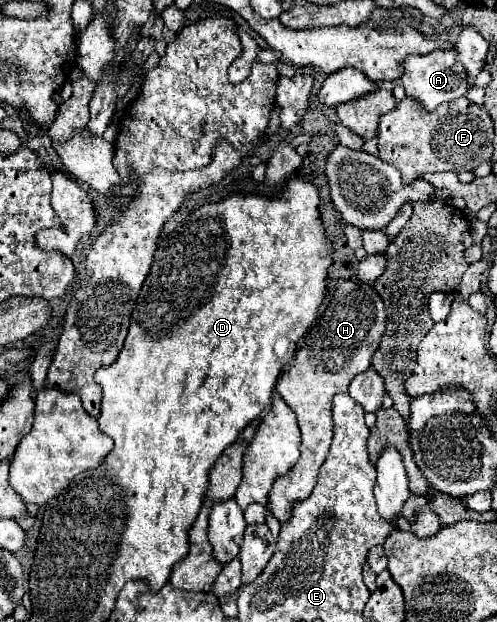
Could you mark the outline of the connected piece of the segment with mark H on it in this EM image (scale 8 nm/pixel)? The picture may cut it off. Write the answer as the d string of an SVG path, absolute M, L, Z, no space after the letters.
M356 278L342 280L338 282L338 288L332 294L324 314L300 340L296 356L290 362L288 370L278 378L276 392L296 414L302 432L300 460L290 470L290 474L278 476L274 480L274 486L268 494L268 504L280 522L286 522L290 518L294 500L304 500L310 496L332 440L332 398L336 394L348 392L352 378L368 370L368 366L372 364L370 358L378 350L378 344L382 340L384 326L384 304L376 290Z

